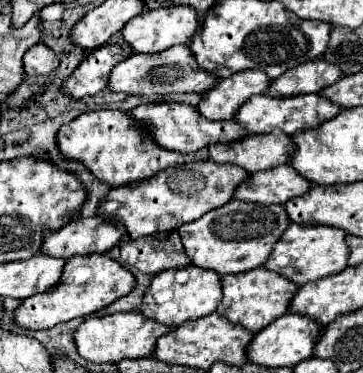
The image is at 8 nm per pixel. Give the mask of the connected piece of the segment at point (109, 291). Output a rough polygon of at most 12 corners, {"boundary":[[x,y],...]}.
{"boundary":[[106,254],[66,260],[60,282],[22,300],[16,322],[44,330],[130,294]]}

